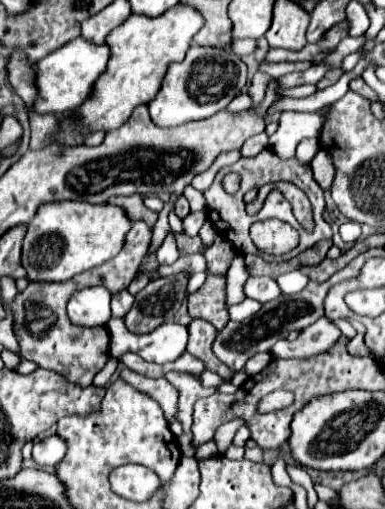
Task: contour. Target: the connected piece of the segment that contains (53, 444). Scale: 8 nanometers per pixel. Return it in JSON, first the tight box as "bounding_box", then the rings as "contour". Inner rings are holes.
{"bounding_box":[33,436,67,468],"contour":[[[47,436],[43,440],[39,440],[35,446],[33,446],[33,462],[39,466],[39,468],[45,468],[45,466],[55,466],[67,452],[67,446],[63,444],[63,440],[59,436]]]}

